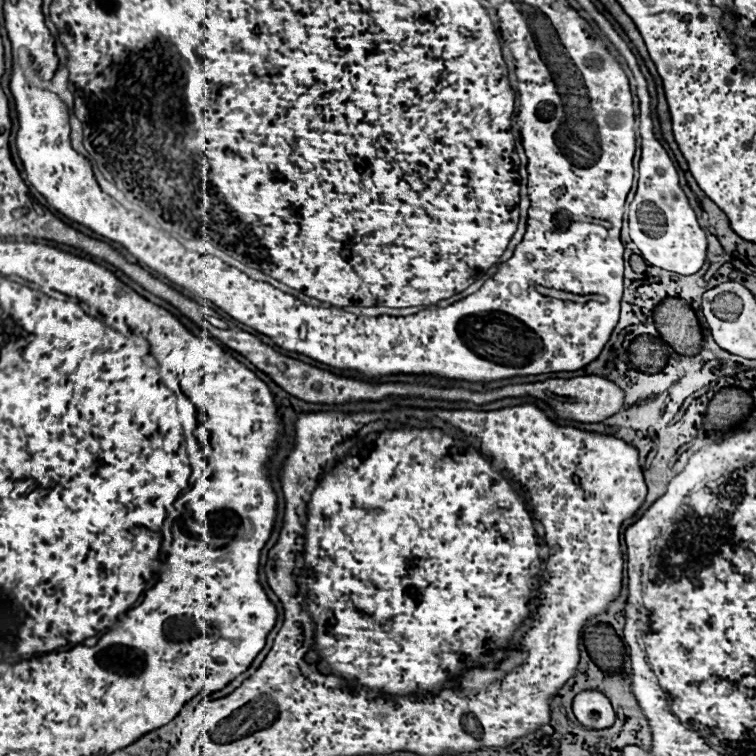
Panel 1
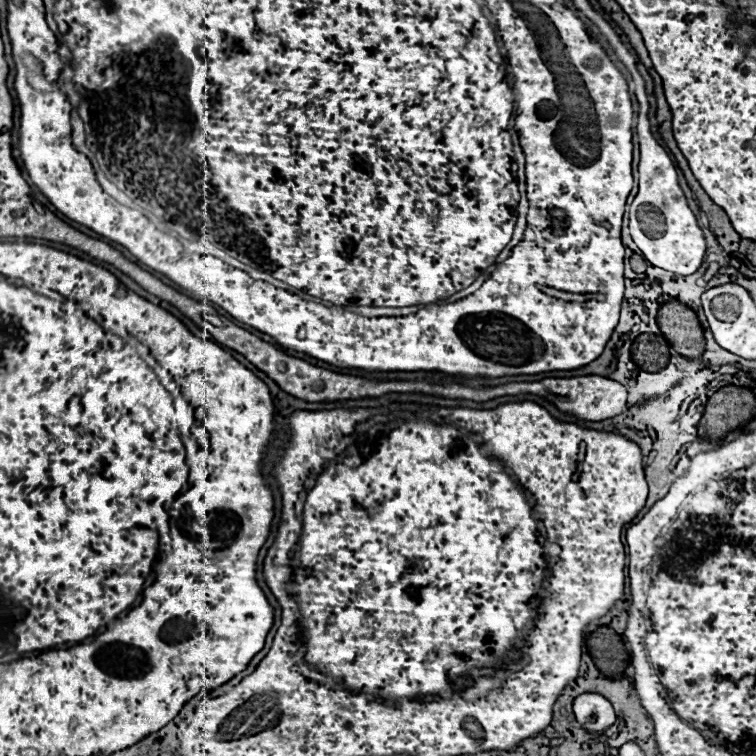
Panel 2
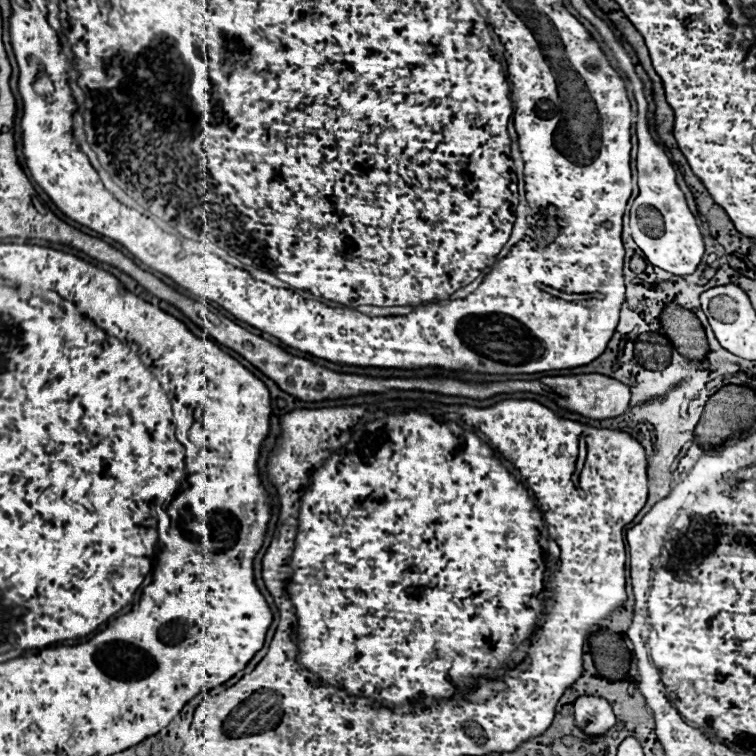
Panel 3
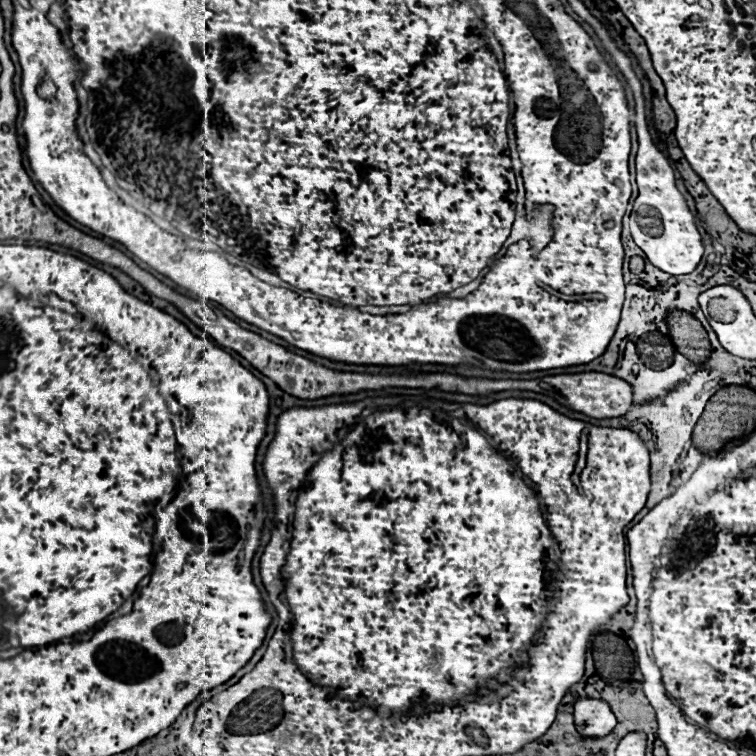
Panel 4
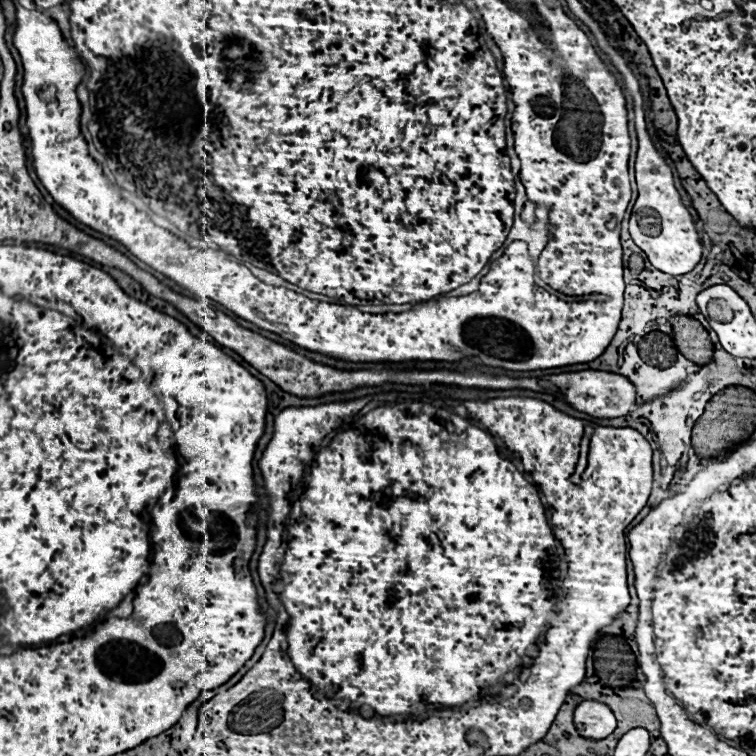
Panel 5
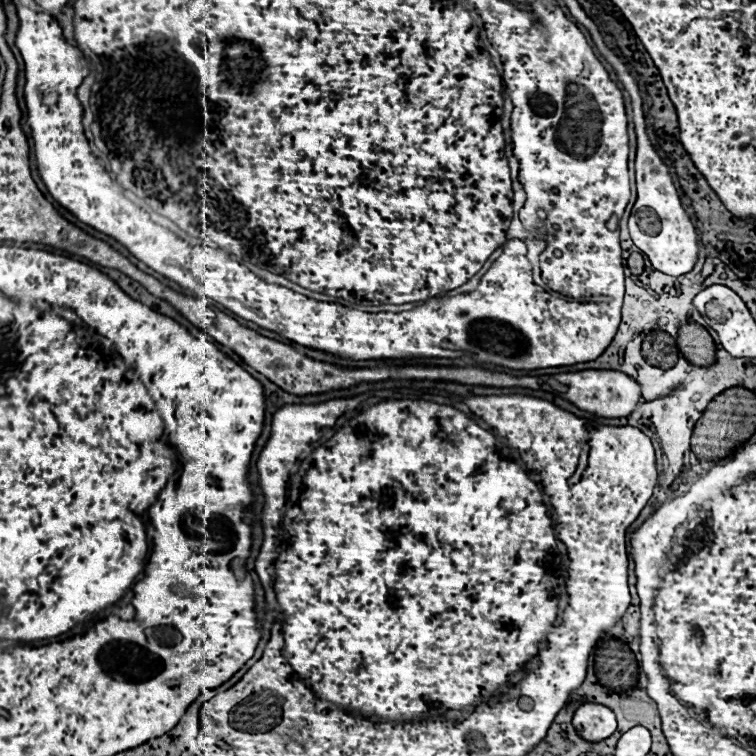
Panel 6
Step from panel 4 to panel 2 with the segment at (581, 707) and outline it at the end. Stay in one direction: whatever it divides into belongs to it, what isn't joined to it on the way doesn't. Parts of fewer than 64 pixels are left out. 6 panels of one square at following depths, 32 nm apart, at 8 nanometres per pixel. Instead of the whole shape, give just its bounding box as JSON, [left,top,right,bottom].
[574,692,616,732]

